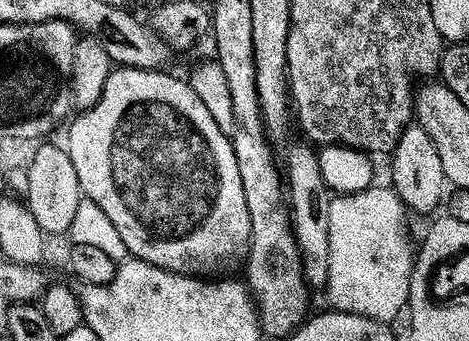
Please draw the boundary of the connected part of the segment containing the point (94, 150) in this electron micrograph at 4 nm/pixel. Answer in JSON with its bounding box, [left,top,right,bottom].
[68,67,250,276]

